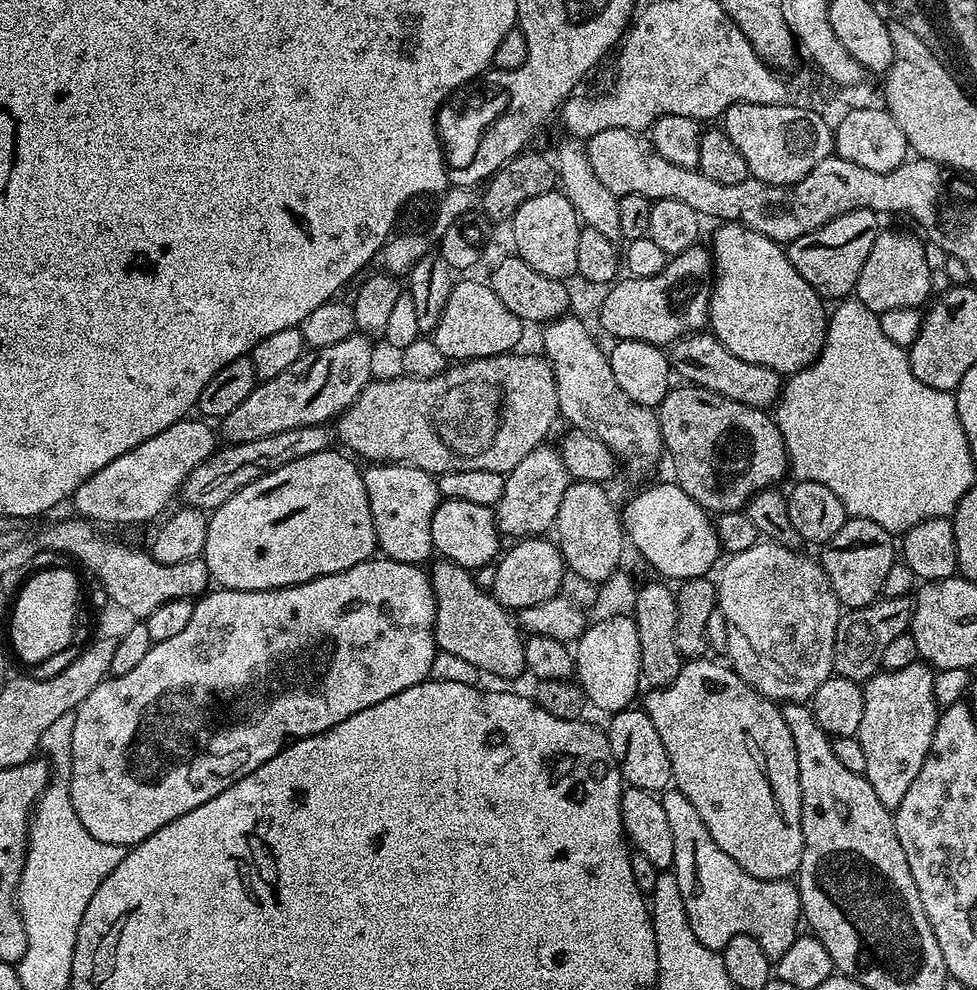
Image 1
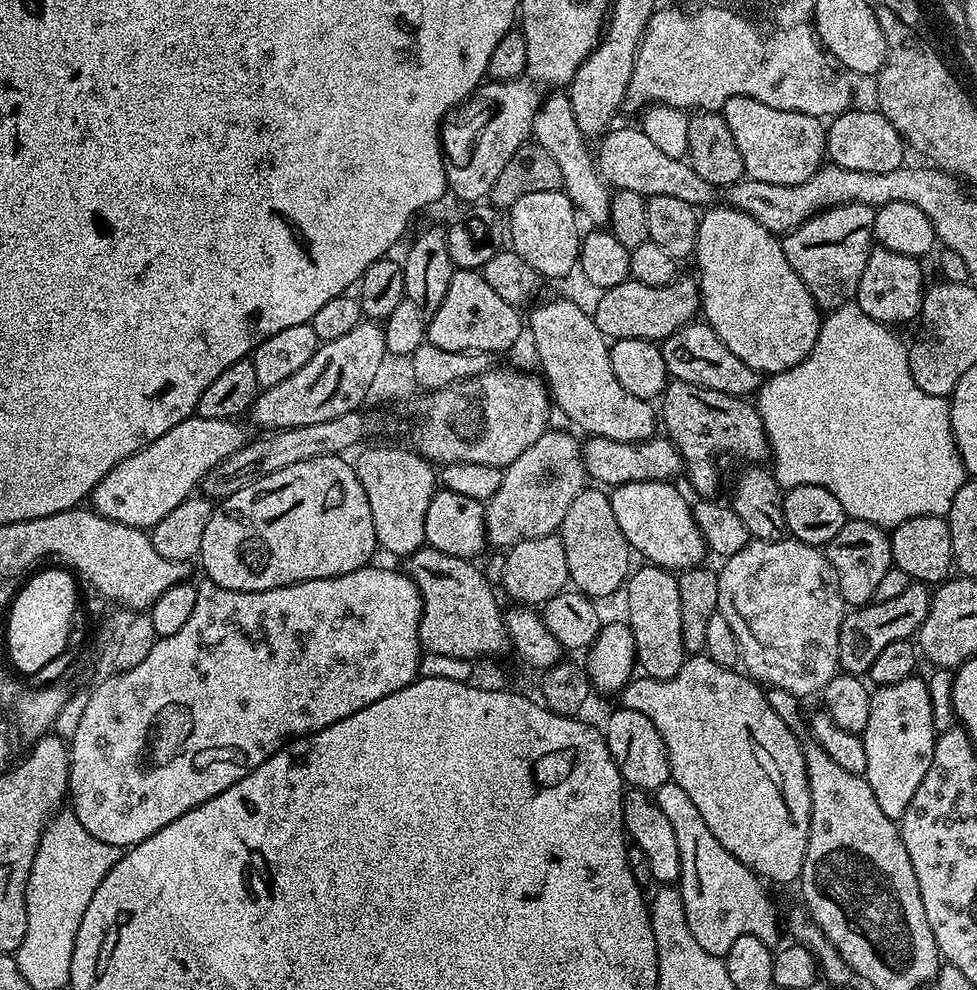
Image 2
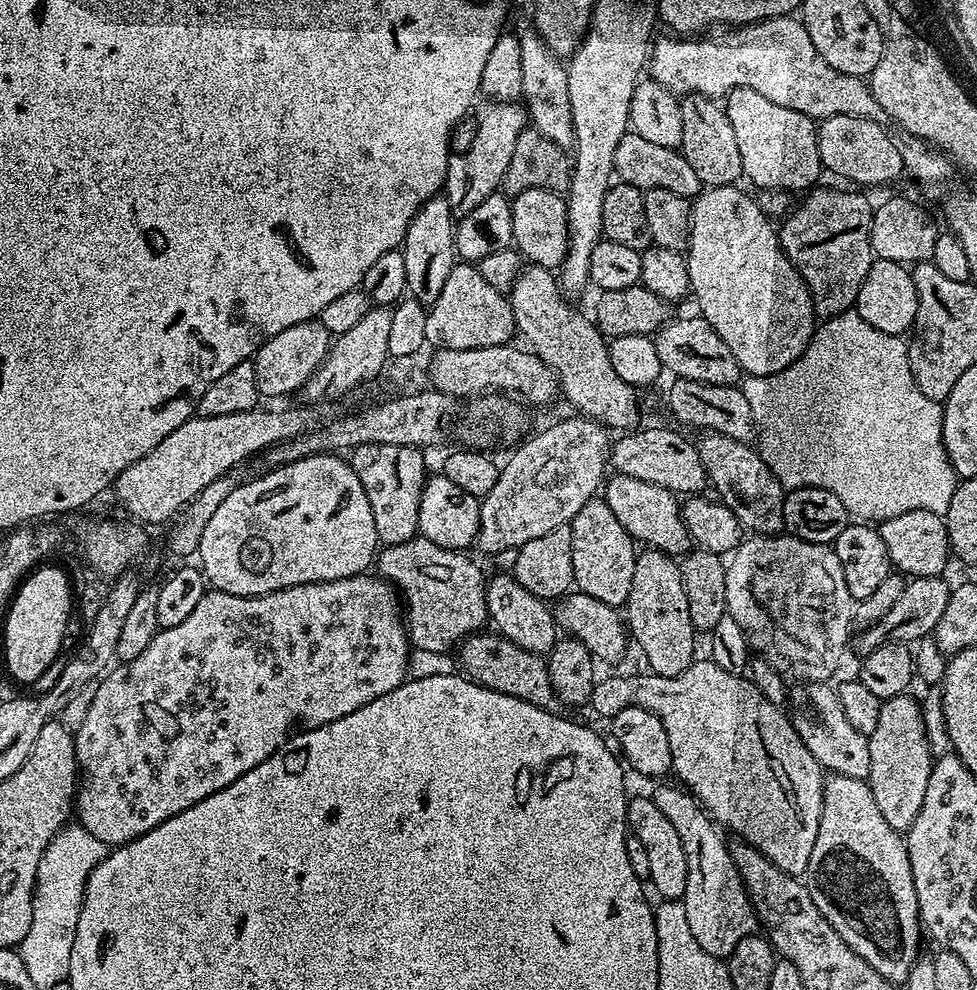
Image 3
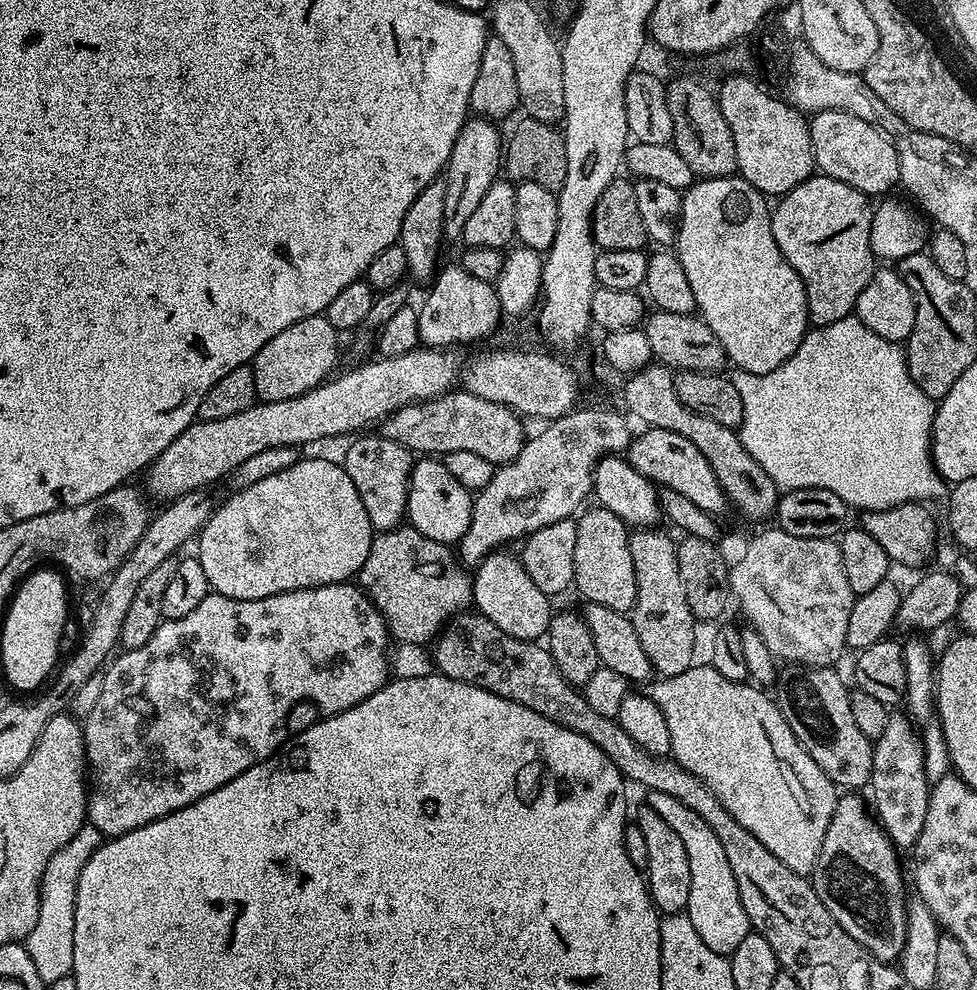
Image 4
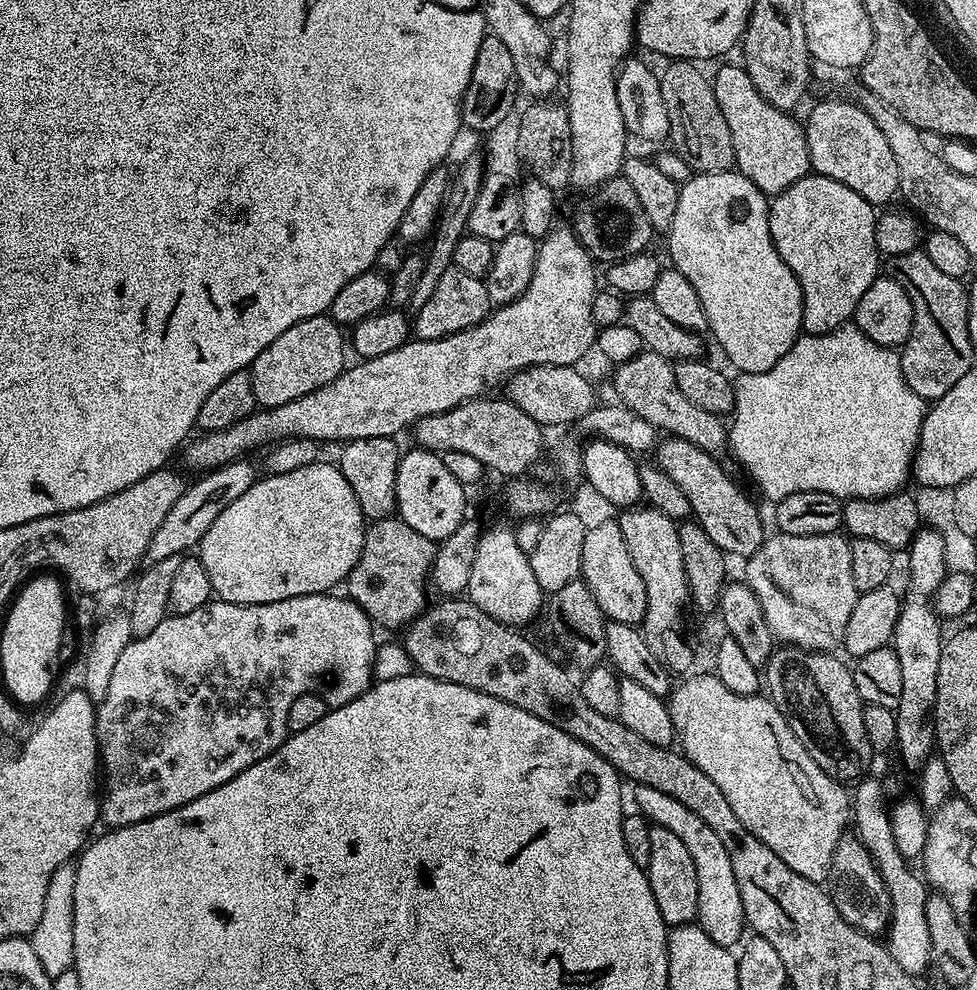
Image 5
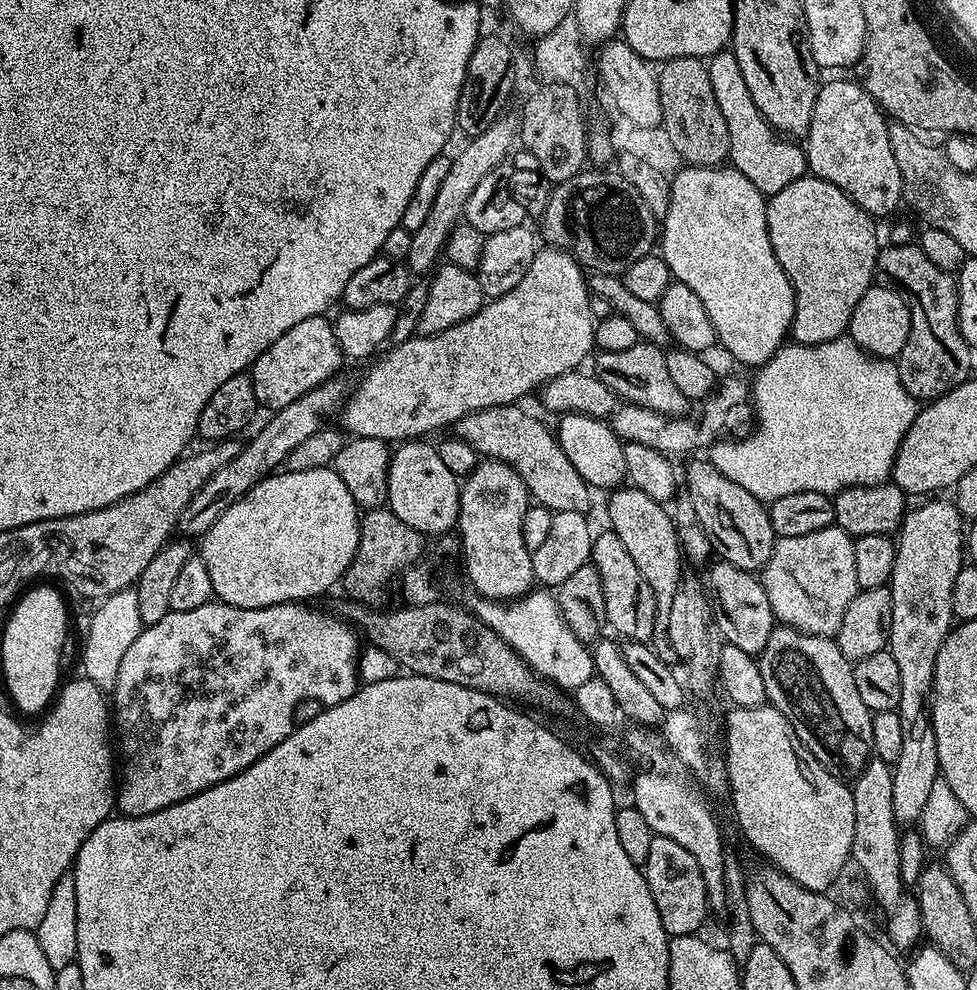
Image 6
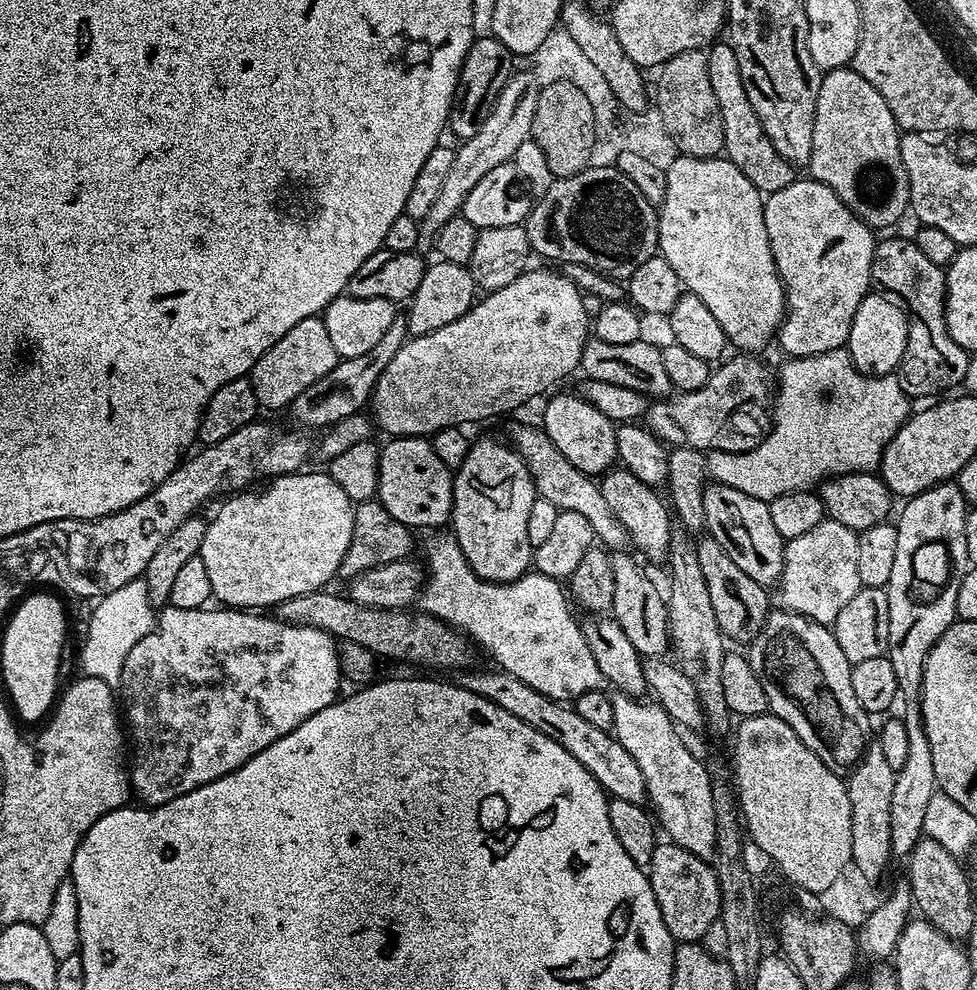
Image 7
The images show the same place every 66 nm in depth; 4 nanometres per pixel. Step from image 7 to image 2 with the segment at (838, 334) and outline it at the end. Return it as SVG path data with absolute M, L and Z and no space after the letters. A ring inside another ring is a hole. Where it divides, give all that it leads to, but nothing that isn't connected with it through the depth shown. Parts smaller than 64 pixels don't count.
M840 204L837 208L828 208L817 216L810 217L806 222L802 222L802 226L798 226L783 237L786 262L794 266L798 278L802 278L806 290L810 290L810 294L816 300L817 308L821 310L840 308L855 297L858 282L862 282L862 270L866 270L868 255L872 253L874 247L876 211L877 209L870 207L869 204Z

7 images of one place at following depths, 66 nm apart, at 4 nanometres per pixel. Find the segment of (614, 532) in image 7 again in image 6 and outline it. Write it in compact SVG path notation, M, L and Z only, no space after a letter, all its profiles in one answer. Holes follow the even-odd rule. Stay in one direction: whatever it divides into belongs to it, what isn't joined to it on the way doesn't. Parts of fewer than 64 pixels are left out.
M519 403L503 404L497 408L487 408L466 414L456 421L454 425L455 435L468 442L470 446L474 446L474 450L480 453L481 457L509 464L522 478L522 482L526 482L531 499L539 507L547 508L553 514L566 510L587 513L589 511L588 503L594 496L593 489L589 488L587 482L582 478L582 474L578 474L578 470L574 470L570 458L566 458L557 433L553 429L551 432L538 417L531 416L526 409L520 407L524 406Z

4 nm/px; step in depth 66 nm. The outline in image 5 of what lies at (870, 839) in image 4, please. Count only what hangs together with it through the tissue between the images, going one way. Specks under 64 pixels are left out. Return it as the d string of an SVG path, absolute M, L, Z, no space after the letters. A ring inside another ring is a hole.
M842 838L832 855L830 869L830 895L838 914L850 922L859 932L873 938L887 933L888 924L892 920L890 894L886 890L886 882L882 882L882 874L878 874L878 866L870 858L866 846L855 838Z

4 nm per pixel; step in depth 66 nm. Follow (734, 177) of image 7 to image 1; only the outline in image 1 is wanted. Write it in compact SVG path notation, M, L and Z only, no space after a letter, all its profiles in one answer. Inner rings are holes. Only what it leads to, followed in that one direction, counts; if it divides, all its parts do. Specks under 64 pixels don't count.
M724 222L717 228L720 229L713 234L710 243L715 276L708 311L711 331L724 343L726 350L730 350L730 354L738 354L738 358L746 362L770 366L770 370L781 374L809 368L820 356L826 342L829 313L826 308L824 312L825 301L810 286L810 282L794 270L787 251L766 238L766 234L758 234L735 222Z

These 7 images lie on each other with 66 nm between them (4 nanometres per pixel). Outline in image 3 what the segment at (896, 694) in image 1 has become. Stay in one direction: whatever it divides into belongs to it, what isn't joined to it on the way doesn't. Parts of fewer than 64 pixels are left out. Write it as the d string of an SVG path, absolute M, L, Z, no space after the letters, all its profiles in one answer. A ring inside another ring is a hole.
M912 694L895 696L883 701L878 714L874 734L868 736L870 746L870 774L867 782L882 810L882 818L894 826L898 833L907 833L908 827L922 810L922 798L926 798L926 782L930 782L930 770L934 757L927 744L926 726L923 725L921 701Z

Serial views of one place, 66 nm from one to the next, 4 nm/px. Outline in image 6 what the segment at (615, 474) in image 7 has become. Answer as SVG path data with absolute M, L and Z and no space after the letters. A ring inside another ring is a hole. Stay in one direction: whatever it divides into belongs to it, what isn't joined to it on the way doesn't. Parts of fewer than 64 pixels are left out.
M621 486L611 493L608 500L608 516L612 519L611 531L622 538L622 546L630 550L630 558L634 558L634 566L642 570L642 578L650 582L656 599L656 637L654 647L662 659L673 659L672 646L668 642L668 619L670 618L670 606L674 596L678 592L682 579L680 564L682 565L682 553L679 544L676 526L665 505L654 502L654 498L642 494L642 490L631 486Z

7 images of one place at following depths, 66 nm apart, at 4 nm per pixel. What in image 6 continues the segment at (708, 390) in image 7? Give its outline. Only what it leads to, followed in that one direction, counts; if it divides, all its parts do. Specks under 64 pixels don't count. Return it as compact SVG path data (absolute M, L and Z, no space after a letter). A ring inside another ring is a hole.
M728 376L725 380L723 377L699 408L700 420L688 420L684 416L663 416L649 408L626 402L612 413L610 423L621 441L642 442L642 446L651 446L669 458L677 458L691 448L703 449L725 438L743 438L753 431L754 408L750 403L750 384L740 376Z

